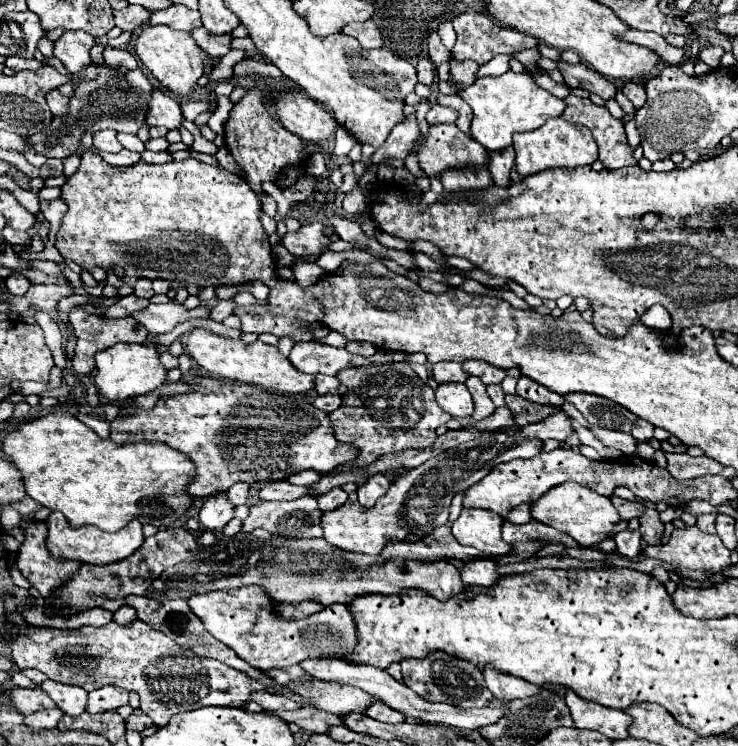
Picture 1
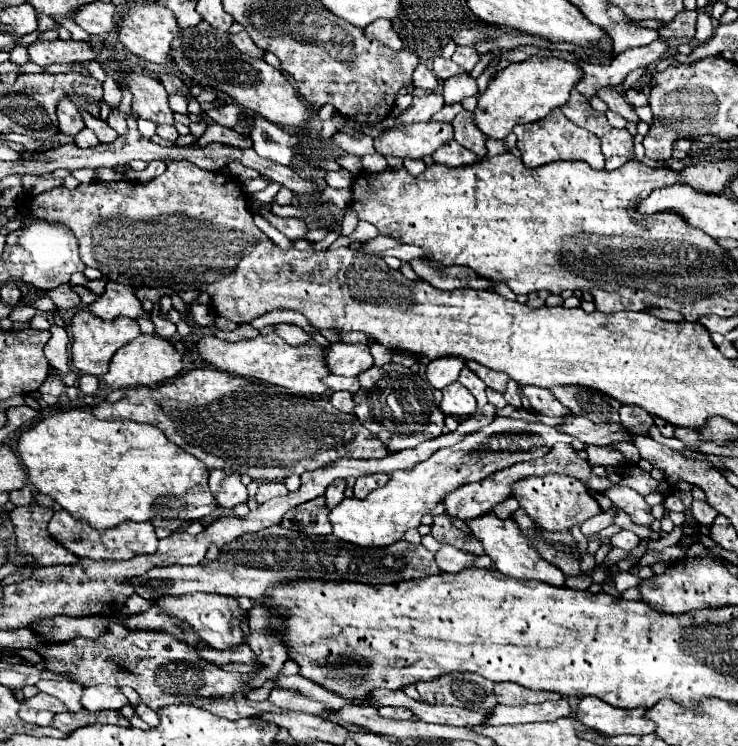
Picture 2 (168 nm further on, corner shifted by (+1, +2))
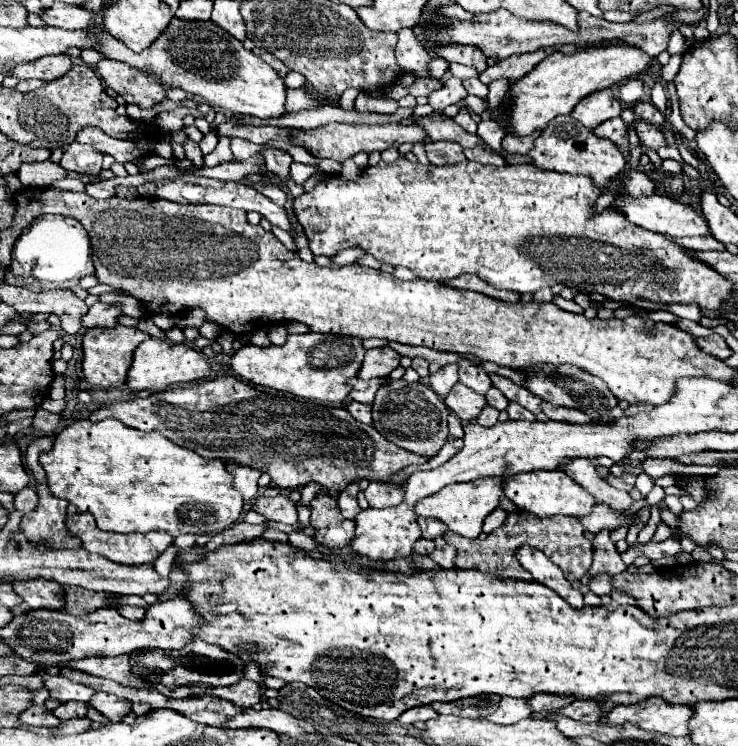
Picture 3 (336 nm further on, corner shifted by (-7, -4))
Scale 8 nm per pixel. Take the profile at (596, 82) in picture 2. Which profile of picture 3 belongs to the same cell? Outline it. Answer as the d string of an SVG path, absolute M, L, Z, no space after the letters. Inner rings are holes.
M604 88L580 100L580 104L572 110L572 118L582 122L586 128L594 128L596 124L608 118L620 116L620 112L622 112L620 100L614 96L612 88Z

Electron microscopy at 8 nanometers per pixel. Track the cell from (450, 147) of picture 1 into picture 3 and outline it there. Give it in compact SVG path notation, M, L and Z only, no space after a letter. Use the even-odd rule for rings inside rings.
M326 124L316 130L294 130L296 146L304 146L308 152L320 158L332 158L342 162L356 152L384 152L388 148L398 148L404 142L410 144L430 144L430 136L422 126L400 126L400 124Z

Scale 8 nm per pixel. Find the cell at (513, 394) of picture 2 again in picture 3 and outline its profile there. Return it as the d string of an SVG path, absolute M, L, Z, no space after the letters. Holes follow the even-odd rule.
M510 404L510 406L506 408L506 412L508 412L508 416L510 416L512 420L534 420L534 414L528 412L526 408L522 408L520 404Z

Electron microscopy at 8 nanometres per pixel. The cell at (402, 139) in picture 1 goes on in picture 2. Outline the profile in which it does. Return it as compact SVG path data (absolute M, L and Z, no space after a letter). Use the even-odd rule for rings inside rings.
M428 94L428 96L414 96L410 108L406 108L396 120L398 124L412 124L412 122L426 122L444 106L442 94Z

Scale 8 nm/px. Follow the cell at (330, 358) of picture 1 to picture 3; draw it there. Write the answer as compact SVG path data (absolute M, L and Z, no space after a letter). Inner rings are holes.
M372 348L366 350L364 362L358 370L358 378L372 380L372 378L384 378L388 376L396 366L400 364L400 354L396 354L392 348Z

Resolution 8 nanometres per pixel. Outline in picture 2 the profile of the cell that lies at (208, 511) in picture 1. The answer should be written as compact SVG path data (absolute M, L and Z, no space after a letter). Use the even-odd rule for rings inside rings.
M222 468L210 472L210 492L222 508L234 508L248 498L248 490L240 482L240 474L224 474Z

